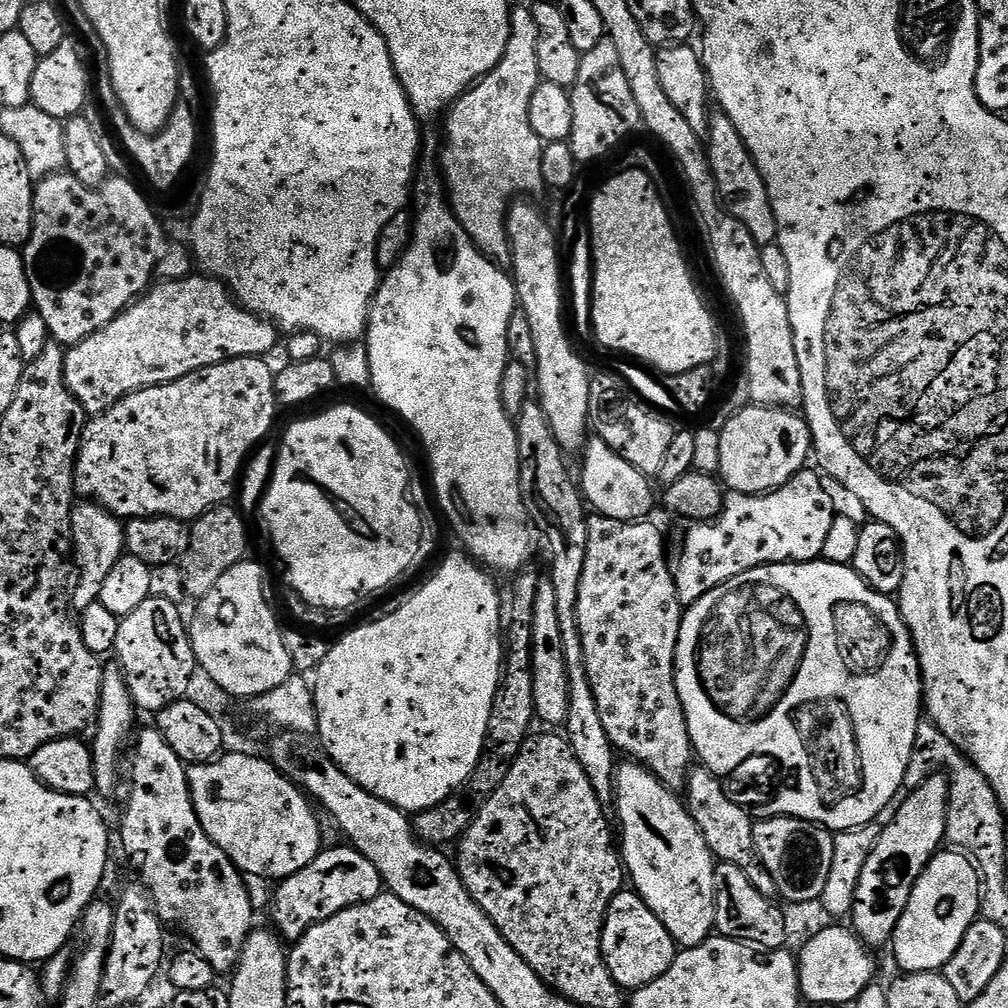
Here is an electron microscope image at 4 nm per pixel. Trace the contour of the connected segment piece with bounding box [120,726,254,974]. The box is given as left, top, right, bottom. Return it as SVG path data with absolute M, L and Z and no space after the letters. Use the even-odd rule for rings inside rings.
M148 726L139 736L140 733L131 745L130 759L126 764L128 801L124 804L124 817L120 820L120 840L124 843L125 850L132 855L132 864L140 871L139 883L147 888L156 913L165 925L184 924L192 939L191 947L200 952L206 962L210 962L214 971L218 974L231 973L240 960L246 938L254 931L252 896L244 885L245 877L230 862L230 858L226 858L224 851L208 837L206 830L202 830L202 822L198 822L188 785L189 765L178 758L174 750L170 750L170 742L162 738L155 726Z

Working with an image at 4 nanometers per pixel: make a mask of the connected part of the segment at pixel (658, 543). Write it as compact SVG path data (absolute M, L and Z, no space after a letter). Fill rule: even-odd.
M592 514L588 517L588 545L586 546L586 566L582 566L582 582L578 586L578 610L576 611L576 617L578 618L578 630L582 634L582 654L586 658L586 674L590 678L590 686L594 690L594 702L598 702L598 718L602 718L602 727L606 729L606 738L610 738L613 749L617 753L623 754L625 752L629 761L642 765L643 768L647 768L665 788L669 790L680 790L687 785L688 774L694 767L694 753L692 750L692 739L688 733L688 723L686 722L686 714L682 710L682 702L678 698L678 690L676 689L676 647L678 646L678 634L680 633L680 618L682 615L682 605L678 598L678 590L676 589L676 578L674 575L673 565L670 563L670 556L668 560L668 548L664 545L664 536L655 528L651 522L633 522L618 521L614 518L601 516L599 514Z

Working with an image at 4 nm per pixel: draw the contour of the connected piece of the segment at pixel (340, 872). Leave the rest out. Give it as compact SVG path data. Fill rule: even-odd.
M351 846L344 848L325 847L298 874L287 876L279 881L276 897L272 900L272 920L275 931L285 941L295 942L318 922L352 908L356 904L370 902L381 895L382 881L380 871L368 859Z

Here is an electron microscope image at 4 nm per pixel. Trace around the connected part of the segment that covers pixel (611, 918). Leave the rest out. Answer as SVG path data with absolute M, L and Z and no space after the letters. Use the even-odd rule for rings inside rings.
M632 890L620 891L610 902L600 945L614 982L624 990L635 990L654 982L654 978L662 978L676 960L678 951L678 945L666 926L662 926L646 902L642 902L642 898Z

